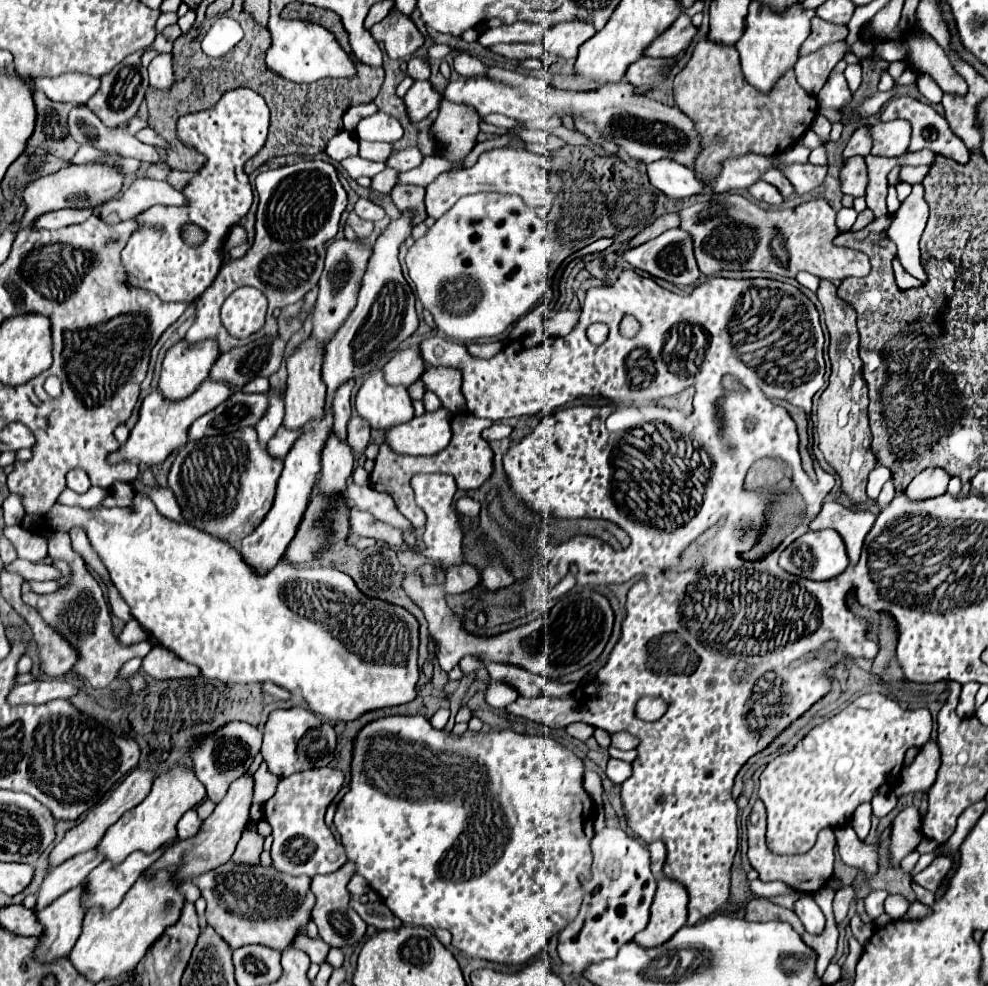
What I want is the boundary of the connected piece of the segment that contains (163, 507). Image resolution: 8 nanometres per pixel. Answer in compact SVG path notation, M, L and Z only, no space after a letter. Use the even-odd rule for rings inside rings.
M137 485L137 491L149 495L163 517L167 517L167 519L171 519L171 521L177 521L177 523L185 523L185 519L183 519L183 515L181 515L181 507L177 505L175 495L173 495L171 489L163 489L163 487L161 487L159 491L147 491L147 489L143 489L143 487Z

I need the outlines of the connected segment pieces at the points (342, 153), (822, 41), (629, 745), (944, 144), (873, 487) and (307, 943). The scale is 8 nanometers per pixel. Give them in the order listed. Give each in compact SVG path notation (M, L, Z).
M341 131L339 135L335 135L333 139L329 139L327 147L325 147L325 153L333 159L333 161L343 161L347 157L353 157L357 155L357 149L359 149L359 143L357 139L353 137L351 131Z
M813 17L811 19L811 35L799 47L799 55L809 55L827 43L843 41L845 37L847 37L847 27L835 27L831 23L823 23L823 19L819 19L819 17Z
M619 733L619 735L613 735L613 745L619 747L619 749L635 749L639 745L639 739L637 737L631 737L627 733Z
M893 97L891 101L887 101L885 109L881 111L881 121L893 121L893 119L905 119L905 121L911 123L911 143L907 147L907 153L928 148L935 153L957 161L957 163L967 163L969 161L969 151L967 151L965 143L959 143L957 135L955 135L955 141L953 141L951 135L947 135L947 133L951 133L947 121L931 105L921 103L913 97L897 97L897 99Z
M877 463L877 465L875 465L875 469L869 473L867 497L869 497L869 499L877 499L877 495L879 495L879 491L881 491L881 487L883 487L883 485L885 485L885 481L889 481L889 479L891 479L891 471L889 471L889 467L885 467L885 465Z
M299 933L295 937L293 947L305 951L309 955L311 963L319 963L319 965L321 963L327 963L327 953L331 949L327 943L323 943L323 939L309 939L305 933Z

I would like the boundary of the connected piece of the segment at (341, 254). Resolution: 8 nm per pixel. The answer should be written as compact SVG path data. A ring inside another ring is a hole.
M333 241L327 249L327 259L325 259L325 269L321 273L319 281L319 297L317 297L317 307L313 315L313 337L321 341L329 341L331 335L339 329L339 323L351 313L351 307L355 307L355 295L359 293L361 277L365 273L367 261L373 255L373 247L365 245L363 241Z

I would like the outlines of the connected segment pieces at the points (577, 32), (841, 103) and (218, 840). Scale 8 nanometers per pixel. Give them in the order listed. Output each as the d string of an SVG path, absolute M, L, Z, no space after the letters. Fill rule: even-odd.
M567 21L547 31L547 51L559 57L577 57L579 47L595 35L595 27L585 21Z
M833 73L831 77L823 85L823 89L817 93L817 99L821 107L831 107L841 111L851 103L851 91L847 87L847 79L843 77L843 73ZM831 77L837 77L837 79L831 79Z
M245 773L237 781L233 781L227 795L217 803L211 817L207 821L203 821L203 831L191 839L177 839L175 843L171 843L167 847L167 851L163 853L163 857L149 871L179 865L177 877L181 881L187 881L187 879L193 879L195 875L201 875L203 871L211 871L211 869L227 863L231 859L235 847L237 847L237 841L239 841L245 825L249 823L249 807L251 807L251 797L253 797L253 785L255 783L253 783L251 773Z

